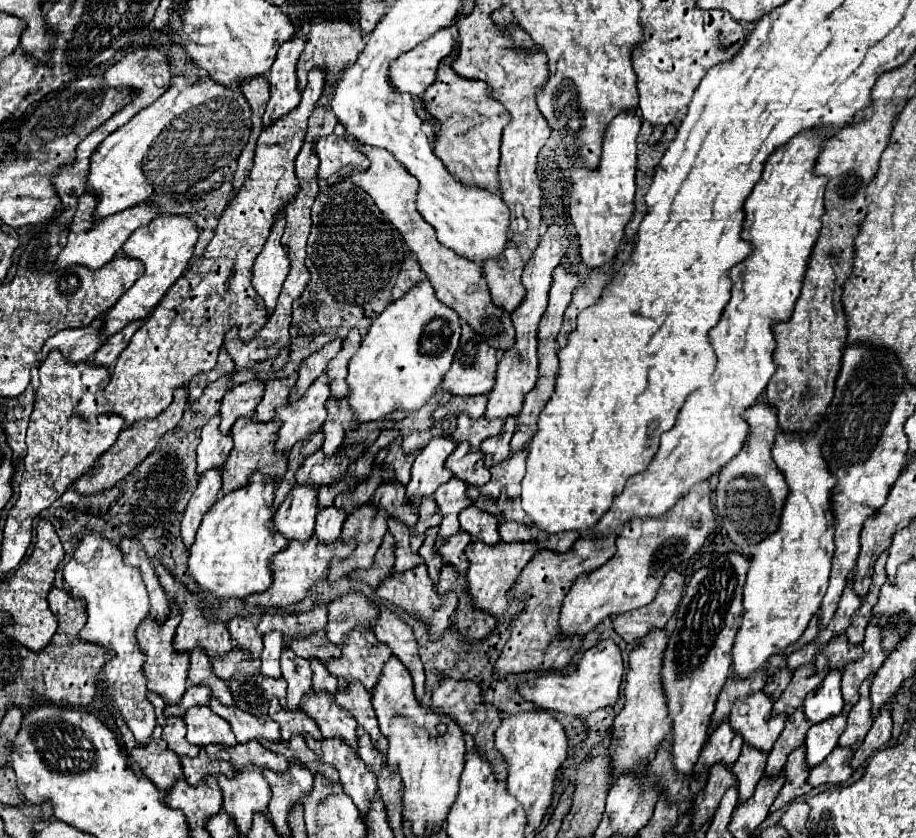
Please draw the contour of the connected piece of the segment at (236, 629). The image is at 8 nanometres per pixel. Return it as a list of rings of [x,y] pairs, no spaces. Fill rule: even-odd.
[[[231,619],[229,625],[227,625],[229,633],[231,633],[231,639],[233,639],[233,645],[239,647],[241,651],[247,651],[251,655],[251,659],[257,659],[263,651],[263,641],[261,641],[261,635],[257,633],[255,625],[253,625],[253,619]]]

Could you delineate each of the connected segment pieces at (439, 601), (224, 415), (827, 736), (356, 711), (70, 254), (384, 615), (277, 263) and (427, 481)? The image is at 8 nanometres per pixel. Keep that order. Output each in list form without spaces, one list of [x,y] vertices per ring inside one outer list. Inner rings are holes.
[[[419,565],[411,571],[405,571],[405,573],[393,573],[389,575],[389,579],[383,583],[383,587],[379,587],[379,591],[375,591],[375,595],[379,599],[385,599],[393,605],[399,605],[405,613],[409,613],[411,617],[423,621],[429,629],[429,639],[431,641],[437,641],[443,631],[451,625],[451,617],[455,613],[455,607],[457,607],[457,595],[451,591],[447,593],[445,597],[439,597],[437,591],[435,591],[435,585],[433,581],[429,579],[427,575],[427,567],[425,565]]]
[[[251,381],[245,385],[233,387],[221,403],[221,425],[219,431],[227,435],[233,427],[233,423],[239,417],[251,417],[255,413],[255,407],[259,405],[259,399],[263,397],[263,383],[261,381]]]
[[[845,703],[845,707],[847,707],[847,711],[843,711],[843,715],[839,719],[827,719],[827,723],[811,725],[811,729],[807,731],[805,763],[809,769],[823,763],[825,757],[835,749],[839,735],[845,731],[845,717],[847,717],[851,705]]]
[[[355,683],[355,685],[347,687],[343,693],[335,695],[335,701],[337,701],[339,707],[349,711],[357,719],[359,727],[365,729],[365,733],[371,737],[371,741],[377,747],[377,751],[381,751],[385,755],[387,739],[379,731],[375,709],[371,705],[371,693],[367,693],[367,689],[361,683]]]
[[[85,191],[79,197],[77,203],[77,211],[73,215],[73,221],[69,225],[69,241],[63,247],[63,251],[59,253],[59,259],[55,263],[55,269],[63,269],[63,267],[71,267],[71,265],[83,265],[87,269],[99,269],[105,263],[109,263],[125,245],[125,241],[129,239],[129,235],[143,227],[149,225],[155,217],[157,217],[157,209],[141,203],[139,207],[131,207],[131,211],[121,211],[119,215],[111,215],[111,219],[105,219],[103,223],[91,223],[91,211],[95,209],[95,195],[91,195],[89,191]]]
[[[381,607],[381,617],[379,617],[373,633],[407,667],[407,671],[411,673],[413,683],[415,683],[415,697],[417,697],[417,701],[423,701],[425,673],[423,673],[423,665],[417,655],[417,641],[413,637],[411,627],[407,623],[403,623],[395,613]]]
[[[279,211],[275,215],[271,235],[265,241],[263,251],[257,255],[257,259],[253,263],[251,283],[253,283],[255,291],[261,295],[261,299],[265,301],[267,317],[271,317],[271,313],[275,311],[279,291],[281,291],[281,287],[289,275],[289,263],[291,261],[287,257],[287,247],[281,243],[283,227],[285,227],[285,215],[283,215],[283,211]]]
[[[435,437],[429,441],[425,449],[419,451],[413,467],[411,467],[411,481],[407,485],[407,499],[411,497],[429,497],[435,489],[449,481],[453,475],[445,469],[445,459],[453,453],[455,441],[449,437]]]

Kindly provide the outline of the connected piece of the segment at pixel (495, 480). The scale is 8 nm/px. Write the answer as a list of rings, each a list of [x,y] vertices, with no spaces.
[[[527,449],[511,453],[507,459],[503,459],[497,465],[491,465],[491,457],[485,457],[485,467],[491,473],[491,481],[479,489],[481,495],[497,499],[505,489],[511,499],[517,497],[521,493],[521,481],[525,475],[525,455]]]

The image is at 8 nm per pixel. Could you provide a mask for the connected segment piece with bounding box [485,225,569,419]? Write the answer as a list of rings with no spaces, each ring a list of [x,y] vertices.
[[[549,225],[547,233],[543,235],[539,247],[535,249],[531,261],[527,263],[523,271],[523,285],[527,289],[527,295],[521,303],[521,307],[515,309],[511,315],[515,331],[517,331],[517,343],[511,351],[503,353],[499,365],[497,365],[497,381],[493,391],[489,393],[489,403],[485,411],[485,419],[505,419],[509,415],[519,415],[521,403],[525,395],[535,387],[537,377],[539,377],[539,361],[537,361],[537,327],[539,321],[547,309],[547,297],[549,297],[549,287],[553,281],[553,271],[559,265],[561,257],[565,255],[565,249],[569,245],[569,239],[565,231],[559,225]]]

